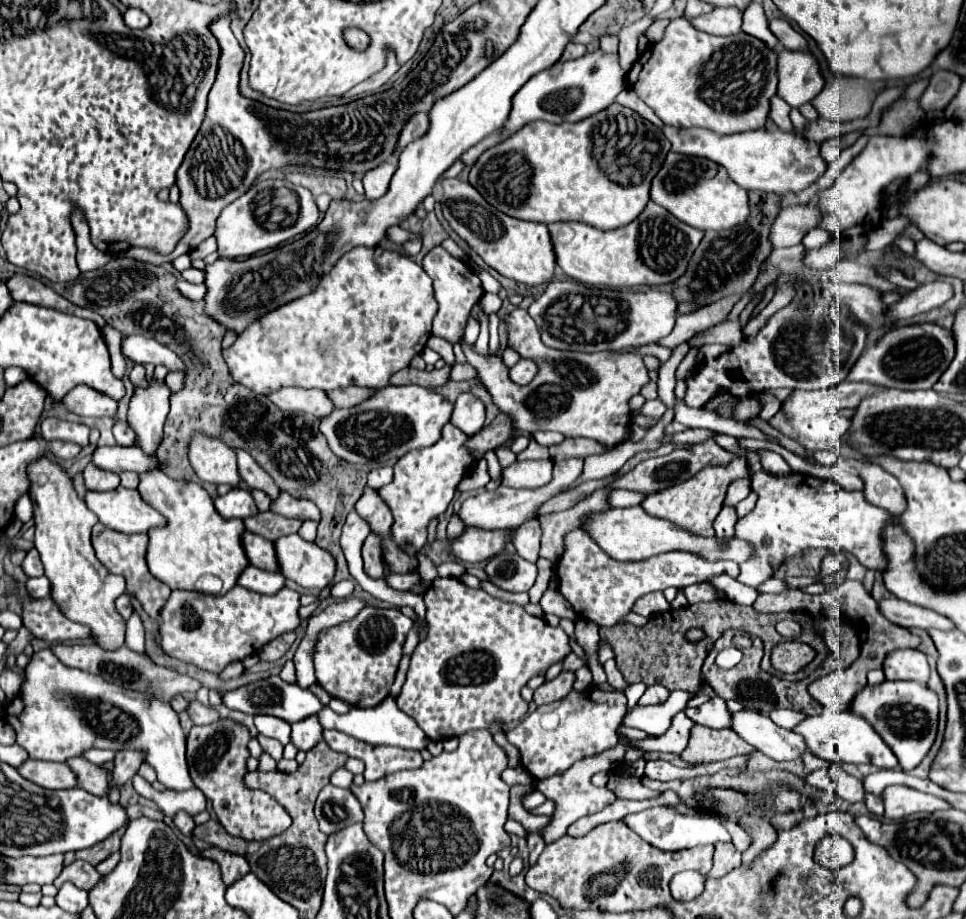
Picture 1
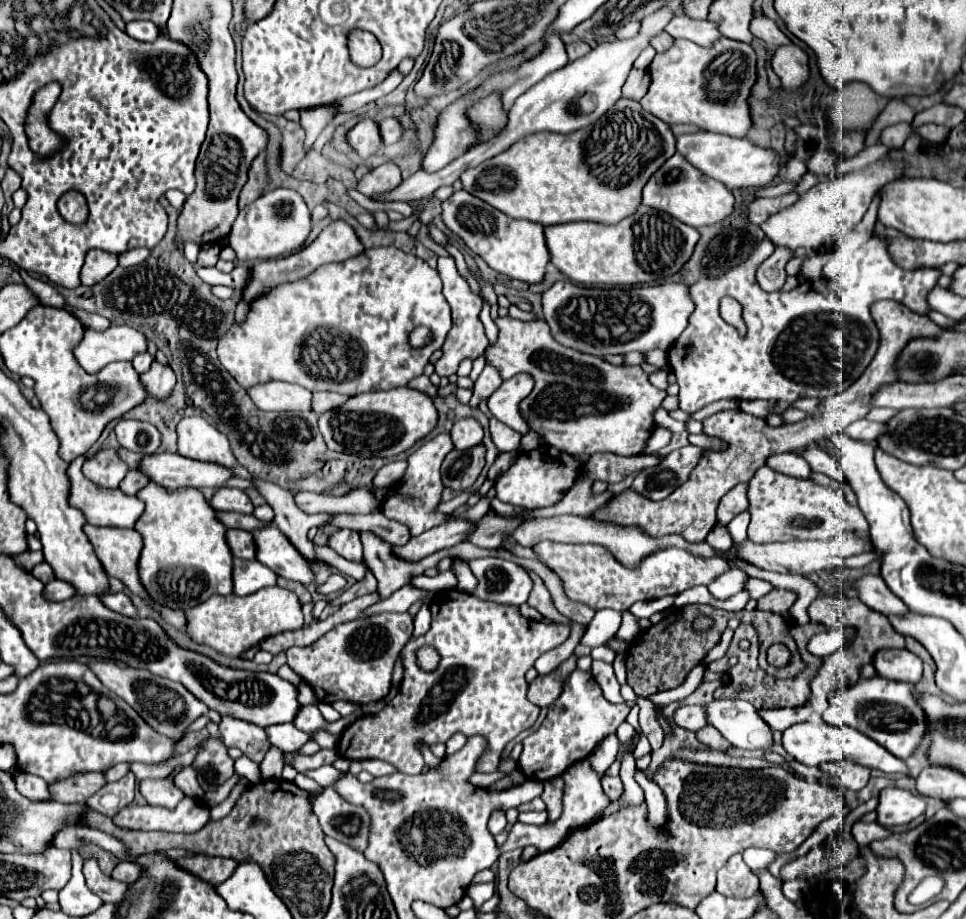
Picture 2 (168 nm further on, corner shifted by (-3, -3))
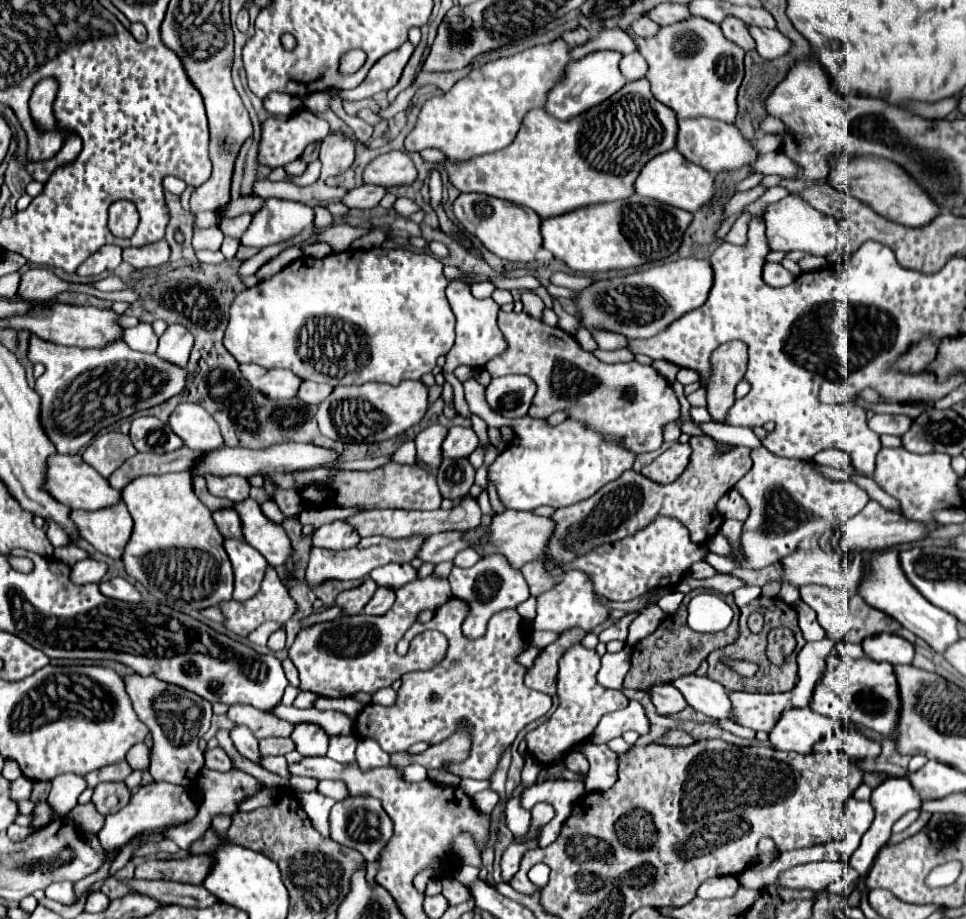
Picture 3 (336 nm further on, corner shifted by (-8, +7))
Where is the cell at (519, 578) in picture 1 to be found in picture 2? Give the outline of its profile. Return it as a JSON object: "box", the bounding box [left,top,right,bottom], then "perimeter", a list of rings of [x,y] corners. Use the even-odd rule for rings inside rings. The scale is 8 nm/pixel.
{"box":[469,558,533,606],"perimeter":[[[479,558],[469,562],[469,566],[477,578],[477,586],[471,594],[479,600],[507,606],[521,606],[527,602],[533,582],[515,562],[501,558]]]}

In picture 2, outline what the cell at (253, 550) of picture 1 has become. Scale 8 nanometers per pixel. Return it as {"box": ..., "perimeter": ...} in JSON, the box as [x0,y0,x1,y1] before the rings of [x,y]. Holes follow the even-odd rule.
{"box":[225,530,255,560],"perimeter":[[[227,530],[225,538],[227,538],[227,544],[229,544],[231,554],[235,558],[243,558],[243,560],[255,558],[255,544],[253,544],[251,532],[247,532],[247,530]]]}

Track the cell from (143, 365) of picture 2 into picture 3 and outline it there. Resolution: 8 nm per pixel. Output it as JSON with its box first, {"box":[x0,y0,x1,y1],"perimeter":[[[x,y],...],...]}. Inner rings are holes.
{"box":[126,322,158,354],"perimeter":[[[140,322],[134,328],[126,330],[126,344],[138,352],[146,352],[146,354],[154,354],[158,348],[158,336],[154,334],[152,326],[148,322]]]}

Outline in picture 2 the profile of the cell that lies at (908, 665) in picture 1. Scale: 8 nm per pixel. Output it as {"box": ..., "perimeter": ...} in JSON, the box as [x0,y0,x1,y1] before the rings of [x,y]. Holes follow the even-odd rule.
{"box":[873,648,923,684],"perimeter":[[[889,648],[889,650],[879,650],[873,656],[873,668],[877,670],[879,676],[887,680],[915,684],[921,678],[923,662],[907,648],[901,648],[901,650]]]}

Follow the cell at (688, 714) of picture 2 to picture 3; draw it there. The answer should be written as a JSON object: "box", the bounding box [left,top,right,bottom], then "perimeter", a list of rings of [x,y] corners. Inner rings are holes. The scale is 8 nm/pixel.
{"box":[650,684,688,716],"perimeter":[[[656,684],[650,688],[650,694],[656,710],[662,716],[674,716],[688,708],[686,698],[682,698],[682,692],[678,692],[678,688],[674,688],[672,684]]]}

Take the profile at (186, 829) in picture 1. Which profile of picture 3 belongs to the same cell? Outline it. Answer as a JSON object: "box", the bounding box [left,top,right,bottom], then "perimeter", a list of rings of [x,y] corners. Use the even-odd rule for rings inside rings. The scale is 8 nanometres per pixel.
{"box":[98,782,200,850],"perimeter":[[[150,782],[150,784],[142,786],[136,794],[132,794],[130,802],[122,810],[106,816],[106,824],[98,834],[100,844],[104,846],[104,850],[110,850],[110,848],[118,848],[118,846],[130,842],[136,834],[140,834],[144,830],[162,828],[162,826],[168,826],[170,822],[182,822],[182,824],[190,822],[190,818],[194,818],[194,814],[198,814],[198,806],[200,806],[200,802],[198,802],[198,798],[194,798],[192,788],[170,784],[170,782]]]}

